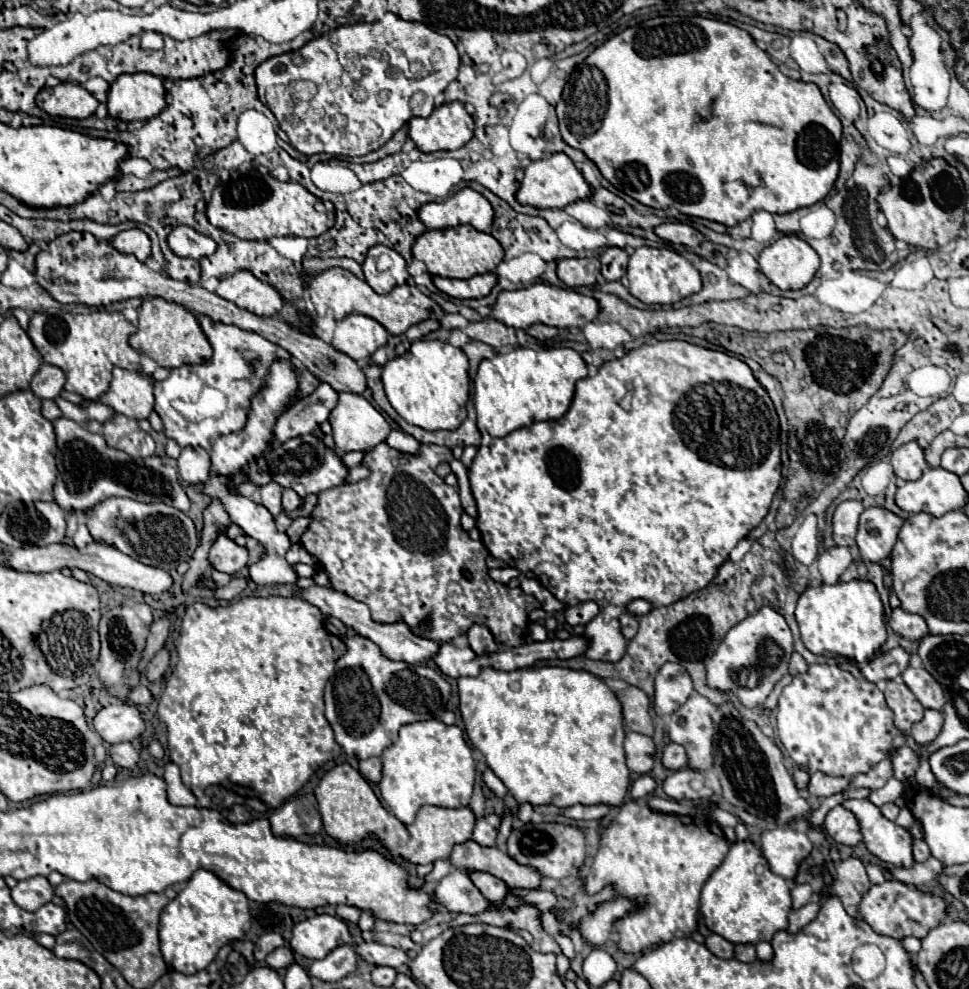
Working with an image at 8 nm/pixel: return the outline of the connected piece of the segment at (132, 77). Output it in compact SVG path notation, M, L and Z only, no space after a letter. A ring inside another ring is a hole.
M121 74L109 88L109 116L123 122L149 120L165 106L163 80L153 74Z

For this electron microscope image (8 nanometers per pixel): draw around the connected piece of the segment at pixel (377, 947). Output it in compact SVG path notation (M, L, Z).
M361 942L355 946L359 956L375 966L389 966L399 968L403 964L409 964L409 952L395 948L395 946L383 946L377 942Z

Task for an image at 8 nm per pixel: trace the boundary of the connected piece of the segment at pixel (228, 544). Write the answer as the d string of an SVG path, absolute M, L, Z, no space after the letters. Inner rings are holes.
M221 530L209 548L209 562L219 572L233 576L247 564L247 554L245 546L239 546L227 536L227 530Z

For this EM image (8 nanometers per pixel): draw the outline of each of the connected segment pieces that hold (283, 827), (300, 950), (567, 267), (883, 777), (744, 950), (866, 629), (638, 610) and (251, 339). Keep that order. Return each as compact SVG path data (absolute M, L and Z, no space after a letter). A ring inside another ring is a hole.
M301 794L287 800L269 816L273 836L297 838L305 834L321 832L321 816L317 810L317 800L313 794Z
M317 914L313 918L297 922L291 934L291 950L311 960L325 958L333 948L351 942L347 924L341 918L329 914Z
M563 258L557 260L557 276L569 286L593 286L597 282L601 270L601 262L597 258Z
M887 756L885 760L881 760L877 766L873 766L867 774L857 774L849 780L849 784L853 788L869 788L869 790L877 790L881 786L885 786L885 782L893 776L891 770L891 758Z
M736 944L734 957L744 963L755 961L757 959L755 946L752 944Z
M851 580L851 582L837 582L833 586L827 584L821 584L817 588L809 586L797 600L795 618L805 648L825 658L845 656L861 664L873 658L875 652L887 640L883 604L877 594L877 588L871 582Z
M633 600L633 602L627 604L627 612L635 614L635 616L643 616L643 614L647 614L649 610L651 610L651 604L645 602L645 600Z
M201 316L199 322L201 322L201 328L203 328L205 336L211 342L213 356L205 364L173 368L167 380L157 382L155 384L155 412L161 416L161 420L165 424L167 438L173 438L181 448L197 444L197 446L201 446L205 450L211 450L217 434L237 432L237 430L241 430L245 426L251 398L257 392L255 384L263 384L263 378L265 378L265 374L269 370L269 364L273 360L291 360L291 354L287 350L283 350L281 346L277 346L277 344L265 340L263 336L255 334L255 332L241 330L237 326L227 326L227 324L221 324L221 322L213 322L207 316ZM205 386L217 388L219 392L225 394L227 410L225 410L223 416L205 418L205 424L199 424L199 422L187 420L185 416L181 416L173 408L173 400L185 400L185 402L197 400L199 392Z

